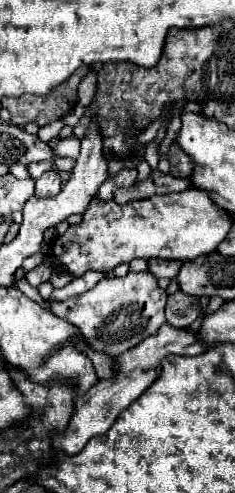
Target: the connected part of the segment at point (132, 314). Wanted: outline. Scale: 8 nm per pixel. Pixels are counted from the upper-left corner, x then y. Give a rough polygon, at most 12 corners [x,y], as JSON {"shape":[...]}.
{"shape":[[149,272],[107,276],[53,314],[117,358],[165,324]]}

